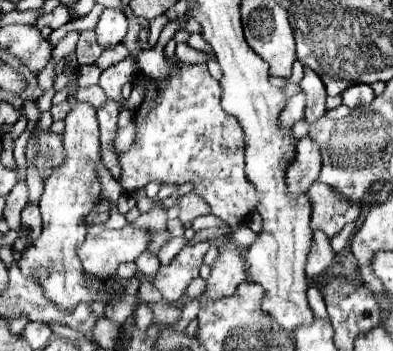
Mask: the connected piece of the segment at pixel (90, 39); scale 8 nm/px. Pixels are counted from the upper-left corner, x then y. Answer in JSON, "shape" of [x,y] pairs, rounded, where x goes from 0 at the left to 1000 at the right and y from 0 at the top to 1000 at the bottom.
{"shape":[[[214,88],[198,111],[198,128],[193,128],[198,179],[204,185],[234,185],[234,179],[244,179],[254,151],[260,151],[260,134],[244,117],[244,94],[239,88]]]}

